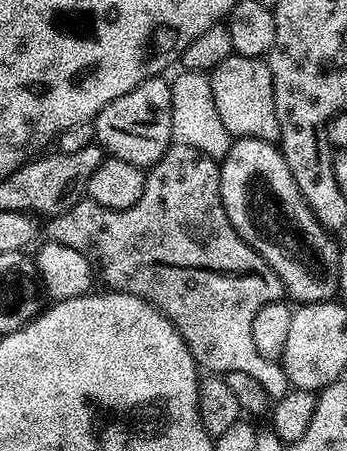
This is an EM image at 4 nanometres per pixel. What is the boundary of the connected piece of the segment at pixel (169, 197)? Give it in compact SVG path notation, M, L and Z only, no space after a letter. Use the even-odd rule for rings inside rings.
M175 144L155 166L149 167L140 204L127 210L109 210L95 202L82 200L68 213L53 219L49 226L49 241L76 248L80 256L90 261L101 281L103 278L110 285L107 287L111 291L134 294L157 306L173 322L203 371L211 370L214 376L252 376L252 380L260 384L260 388L271 400L283 398L290 393L292 387L285 369L279 363L264 360L264 356L256 352L256 340L252 340L252 324L256 324L256 316L264 307L283 301L287 297L286 288L277 270L261 257L257 249L250 247L237 235L228 220L222 199L222 170L215 159L191 146ZM218 262L234 262L234 266L242 266L244 272L260 274L260 282L252 284L256 286L252 292L252 302L250 296L244 296L246 300L242 300L234 298L238 296L236 292L222 290L220 282L210 274L210 266Z

